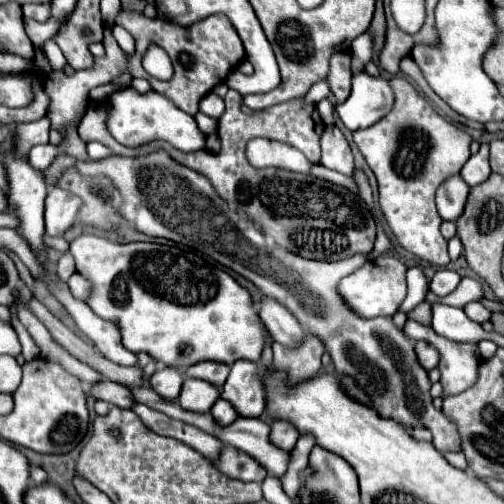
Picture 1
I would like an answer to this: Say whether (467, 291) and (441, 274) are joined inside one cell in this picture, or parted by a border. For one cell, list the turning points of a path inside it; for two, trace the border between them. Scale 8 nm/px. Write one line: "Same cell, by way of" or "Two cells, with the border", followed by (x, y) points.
Two cells, with the border (429, 290), (438, 297), (445, 297), (458, 288), (463, 278)

